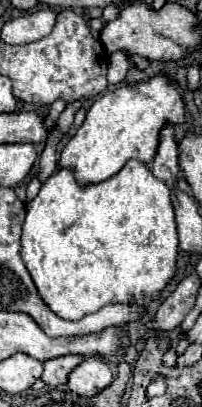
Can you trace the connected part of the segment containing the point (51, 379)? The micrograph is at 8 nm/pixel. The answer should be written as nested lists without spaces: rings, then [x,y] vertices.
[[[68,354],[68,356],[60,356],[60,358],[52,358],[44,362],[44,374],[42,380],[48,386],[64,386],[68,382],[70,372],[84,360],[84,356],[78,354]]]

